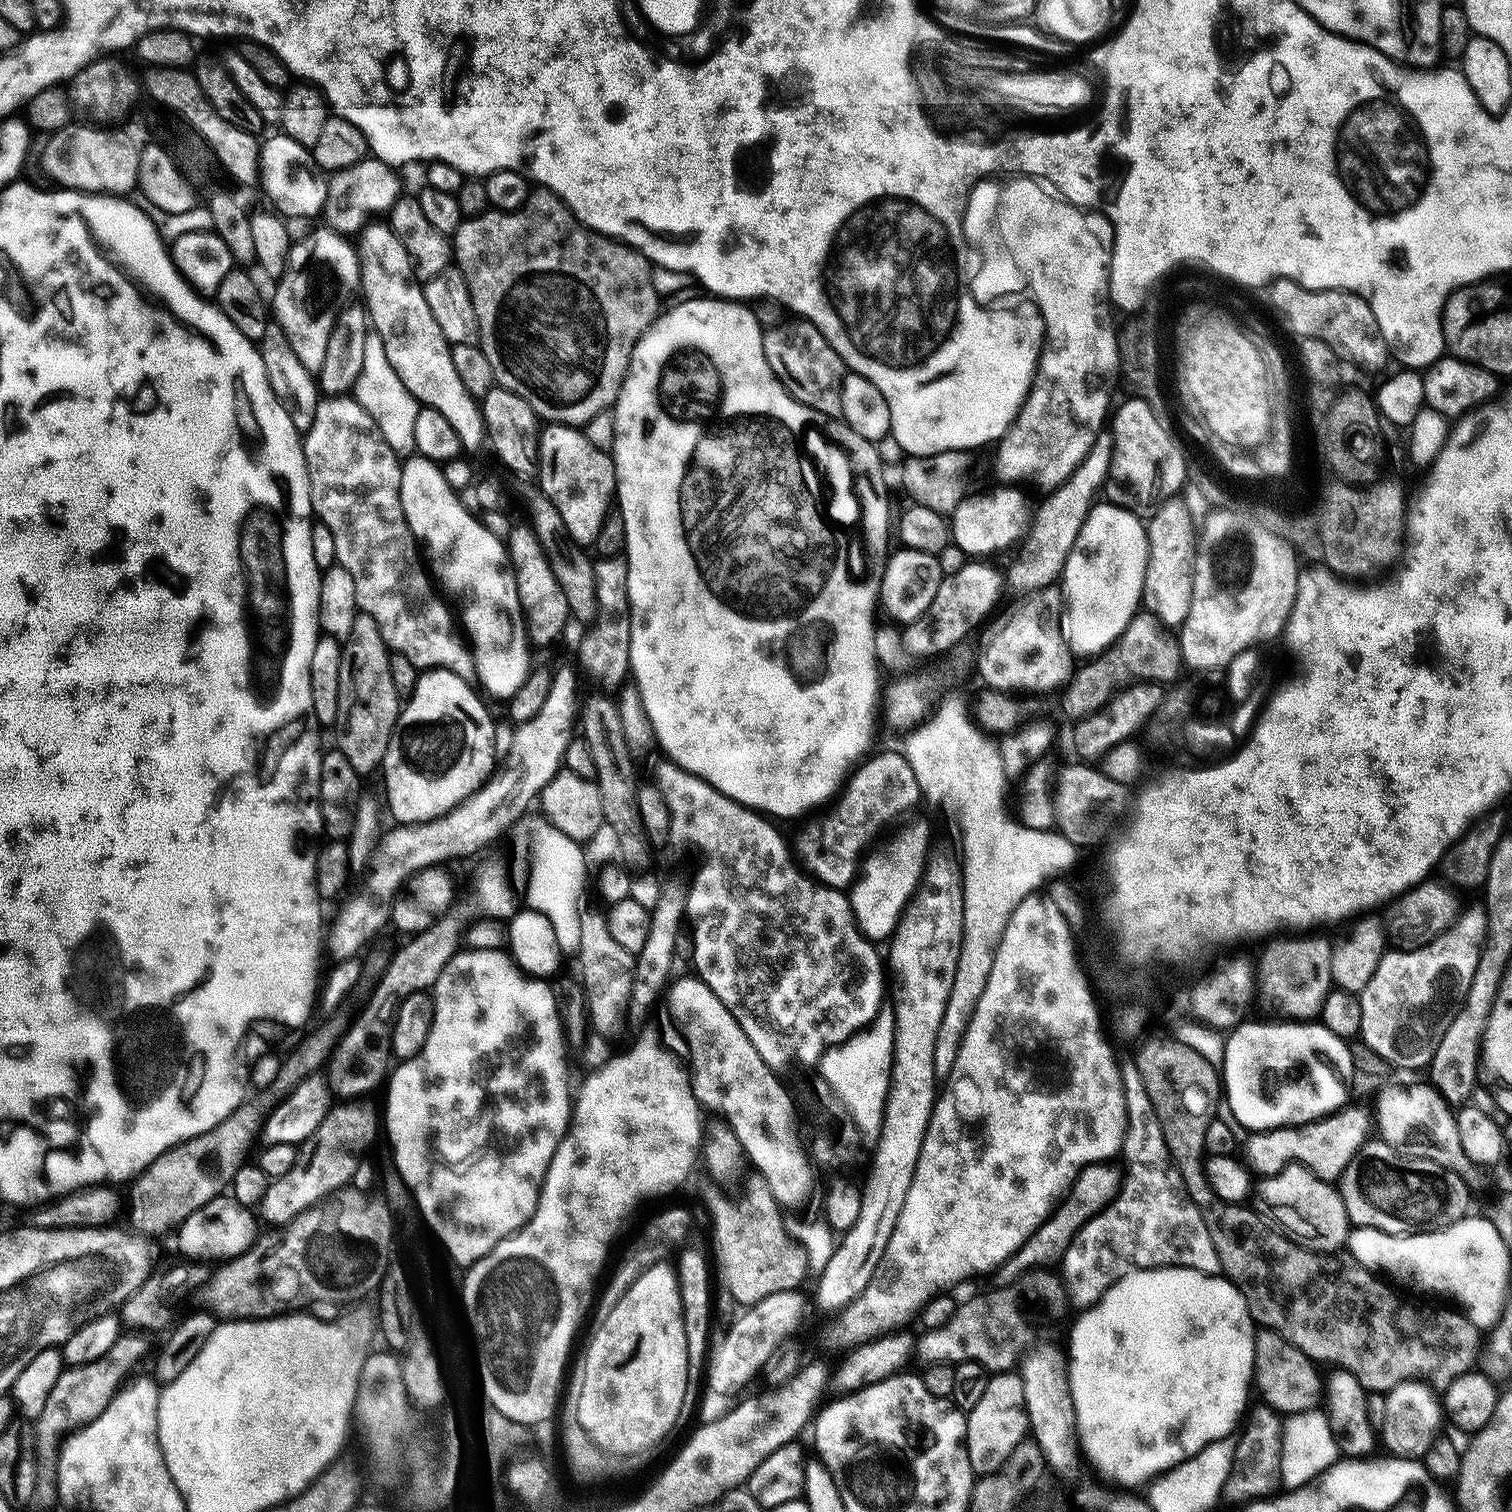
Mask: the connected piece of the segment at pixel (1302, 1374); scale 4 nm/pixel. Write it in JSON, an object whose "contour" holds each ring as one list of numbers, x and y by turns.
{"contour":[[1260,1330,1256,1333,1256,1345,1254,1346,1254,1377,1255,1391,1260,1391,1259,1399,1269,1408,1275,1408,1281,1414,1293,1412,1311,1412,1319,1409,1322,1397,1326,1392,1326,1384,1318,1373,1317,1365,1298,1350,1298,1346,1290,1346,1286,1338,1282,1338,1276,1332]]}

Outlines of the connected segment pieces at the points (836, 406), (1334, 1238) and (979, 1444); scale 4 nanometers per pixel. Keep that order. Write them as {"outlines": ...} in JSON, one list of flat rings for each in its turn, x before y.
{"outlines":[[[799,318,786,322,778,328,764,332,764,353,770,370,782,382,784,389,798,402,810,406,827,416,842,417,842,382,846,366,842,358,826,342,819,330,806,320]],[[1291,1164,1278,1174,1263,1177,1255,1187,1255,1200,1255,1207,1261,1216,1303,1242,1313,1252,1336,1254,1347,1245,1350,1221,1339,1187,1314,1174,1306,1166]],[[1013,1370,989,1375,982,1399,966,1415,964,1445,973,1473,977,1477,994,1474,1018,1451,1024,1435,1026,1438,1030,1432,1021,1373]]]}

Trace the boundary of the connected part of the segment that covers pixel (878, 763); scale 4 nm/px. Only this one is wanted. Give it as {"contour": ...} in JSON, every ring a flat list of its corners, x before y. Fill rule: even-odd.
{"contour":[[903,751,878,752,855,769,839,797,840,806,821,826,820,833,811,836,804,832,800,836,798,856,803,867,819,883,826,884,829,888,851,889,862,868,864,847,887,824,894,823,899,816,906,815,916,803,921,803,918,778,914,778,914,770,910,770,910,762]]}

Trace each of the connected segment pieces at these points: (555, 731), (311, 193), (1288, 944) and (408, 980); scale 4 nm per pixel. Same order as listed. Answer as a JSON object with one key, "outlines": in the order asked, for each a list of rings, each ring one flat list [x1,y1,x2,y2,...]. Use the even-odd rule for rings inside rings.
{"outlines":[[[560,668,557,672,551,673,552,681,550,682,550,694,546,694,546,702,542,702,544,712,538,710,538,714,534,714,534,718,530,718,530,722,526,722,528,728,520,725,524,732,516,728,520,733,520,764,524,764,524,788,538,788,543,790,548,783,562,770,564,763,564,755,566,754,566,746,570,746,570,742,574,739,573,730,578,724,578,699,576,700,576,672,572,668]],[[277,134,260,145,260,179,264,184,264,192,273,209,281,217,288,216,316,216,319,217,324,210,326,194,328,193,328,180,312,163,312,153,304,148,294,138]],[[1280,934,1269,939,1260,964,1258,960,1258,988,1260,984,1265,998,1284,1015,1281,1017,1292,1022,1308,1022,1319,1017,1322,1002,1326,1002,1334,987,1330,970,1333,941,1324,936,1306,935,1310,934]],[[449,918,437,919,425,932,415,933,396,953,392,956,392,961,384,968,384,973,380,976,380,981,376,984,376,989,372,992,372,997,368,1000,368,1005,360,1012,360,1017,353,1019,345,1030,343,1036,333,1048,331,1057,327,1061,326,1068,329,1069,326,1088,332,1092,340,1102,356,1102,367,1092,372,1092,376,1087,383,1085,386,1080,386,1069,389,1067,388,1060,392,1056,392,1021,396,1011,400,1009,400,1003,410,994,415,992,428,992,435,985,436,980,442,974,442,970,450,962,450,958,455,956,462,944,462,928,459,928,454,921]]]}

